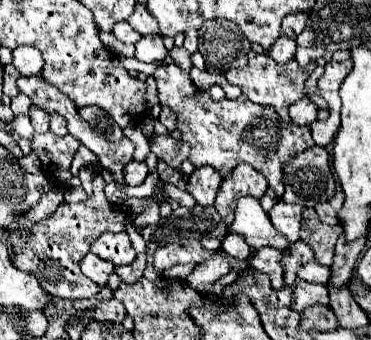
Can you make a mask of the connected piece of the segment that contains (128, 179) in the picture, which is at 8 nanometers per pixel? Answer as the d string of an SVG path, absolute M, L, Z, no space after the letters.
M131 160L125 168L123 168L123 174L125 174L125 184L129 186L139 186L143 184L143 180L147 178L147 164L145 162L137 162L137 160Z

